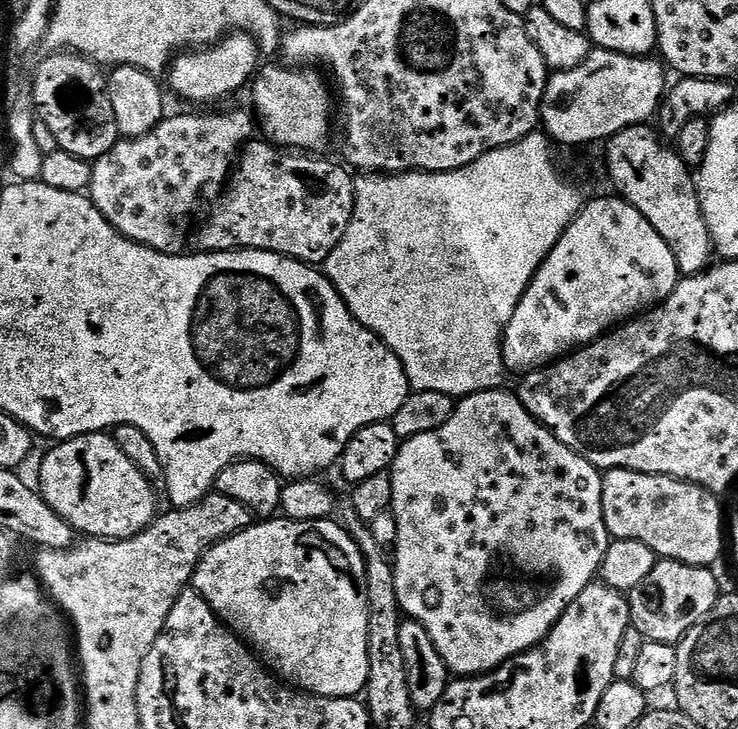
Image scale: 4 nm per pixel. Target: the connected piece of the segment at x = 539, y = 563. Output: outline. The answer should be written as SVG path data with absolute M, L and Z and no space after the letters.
M505 390L476 392L472 396L463 397L463 399L457 403L454 414L450 418L450 422L446 422L446 426L438 426L438 430L430 430L430 434L418 434L418 438L410 438L409 440L403 441L396 455L396 461L392 463L390 469L392 478L392 507L390 511L393 518L396 519L396 525L398 526L398 538L396 539L394 549L394 567L396 570L394 582L398 586L398 602L400 603L401 613L403 613L407 619L416 620L421 624L426 630L426 634L430 634L430 638L434 642L438 654L442 654L442 658L446 662L449 673L455 674L460 678L481 676L483 672L492 672L499 664L504 664L507 660L514 659L518 654L528 652L535 644L543 642L548 636L548 632L558 622L558 618L562 618L566 606L570 606L570 602L574 602L574 598L578 598L578 594L582 594L582 590L586 590L586 586L597 579L600 567L604 561L604 555L610 543L610 537L606 530L606 518L602 514L602 482L604 481L604 477L601 469L595 468L590 462L586 462L586 458L582 458L574 450L562 446L562 442L558 442L558 438L554 438L552 431L550 431L549 428L543 428L526 410L526 406L522 406L519 395L517 395L515 391L504 391Z

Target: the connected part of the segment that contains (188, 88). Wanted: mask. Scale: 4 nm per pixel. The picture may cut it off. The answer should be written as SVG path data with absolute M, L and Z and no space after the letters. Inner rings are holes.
M234 32L207 48L188 50L177 55L166 73L167 87L172 87L182 99L193 100L196 104L220 100L223 96L234 95L248 79L249 83L257 75L261 67L260 59L262 53L255 40L244 32Z

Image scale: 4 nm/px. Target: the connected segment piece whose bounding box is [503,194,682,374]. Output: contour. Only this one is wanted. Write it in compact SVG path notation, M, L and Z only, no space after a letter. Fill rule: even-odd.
M612 195L604 196L601 200L589 199L585 203L580 213L574 218L574 222L562 234L562 238L558 238L554 250L550 250L550 254L534 274L530 286L522 294L522 298L514 310L514 318L510 318L510 322L504 331L504 367L509 373L527 374L548 367L549 364L567 356L568 353L574 352L577 348L582 348L585 344L597 340L604 333L612 331L613 328L623 324L625 320L631 320L633 316L647 312L649 308L655 308L676 289L676 284L682 278L682 273L676 265L676 259L670 250L670 246L666 246L662 234L658 234L658 230L654 230L654 226L650 226L650 222L646 222L646 218L642 218L642 214L638 214L638 210L634 210L634 206L630 206L619 195Z

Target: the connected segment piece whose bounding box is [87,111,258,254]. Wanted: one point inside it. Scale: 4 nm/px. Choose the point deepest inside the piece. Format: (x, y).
(145, 186)

